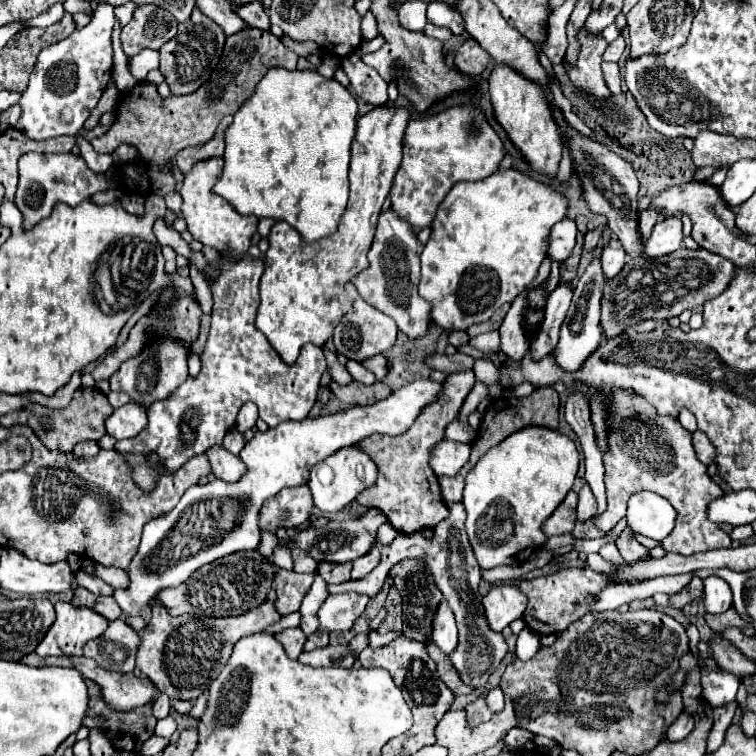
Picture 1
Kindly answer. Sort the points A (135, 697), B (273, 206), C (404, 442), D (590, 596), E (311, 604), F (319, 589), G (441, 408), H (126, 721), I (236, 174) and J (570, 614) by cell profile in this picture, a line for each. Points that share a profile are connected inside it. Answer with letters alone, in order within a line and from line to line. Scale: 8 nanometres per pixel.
A
B I
C G
D J
E F
H

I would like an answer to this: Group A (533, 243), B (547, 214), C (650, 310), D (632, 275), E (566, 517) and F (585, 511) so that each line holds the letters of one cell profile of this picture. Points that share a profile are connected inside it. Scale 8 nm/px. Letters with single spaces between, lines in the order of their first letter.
A B
C D
E
F

